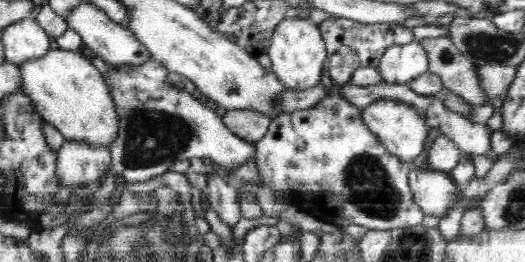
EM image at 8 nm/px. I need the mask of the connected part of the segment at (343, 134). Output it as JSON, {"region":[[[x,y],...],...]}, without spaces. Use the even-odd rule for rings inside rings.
{"region":[[[326,72],[322,73],[321,83],[327,88],[327,93],[318,104],[274,116],[264,138],[254,143],[258,182],[271,188],[276,199],[340,228],[354,223],[367,226],[370,231],[390,231],[422,223],[425,215],[415,204],[408,183],[408,176],[414,168],[412,161],[402,162],[386,150],[362,120],[362,109],[336,93],[336,84]]]}

